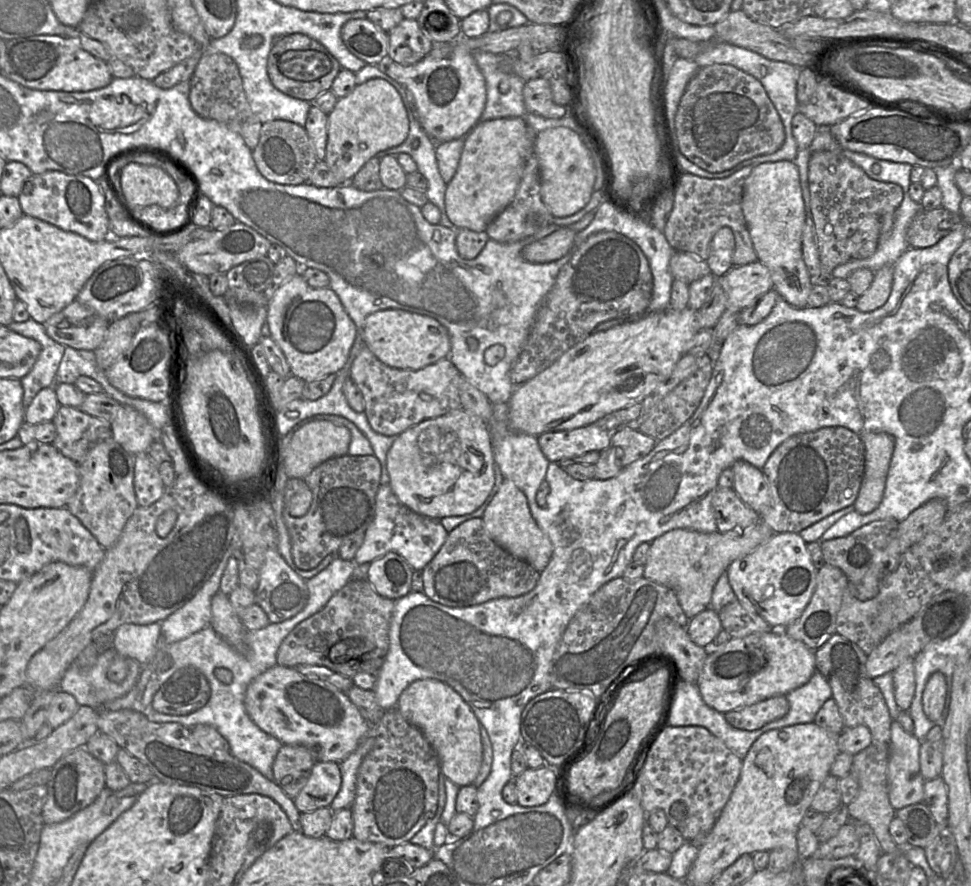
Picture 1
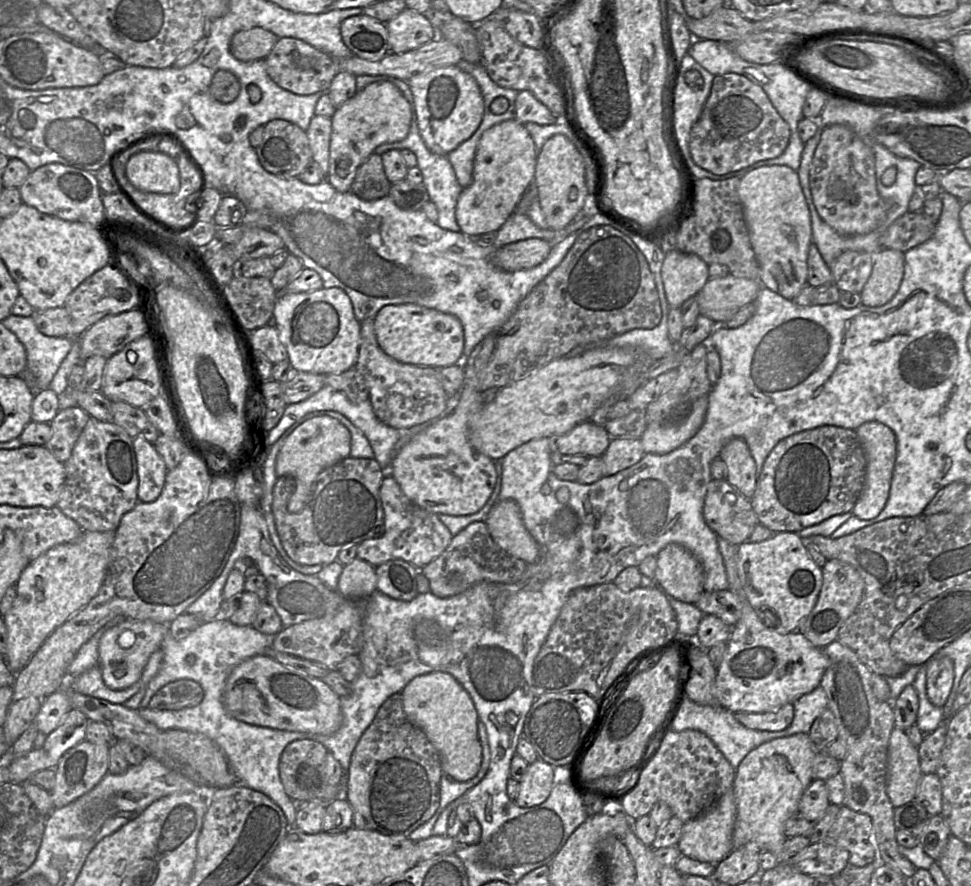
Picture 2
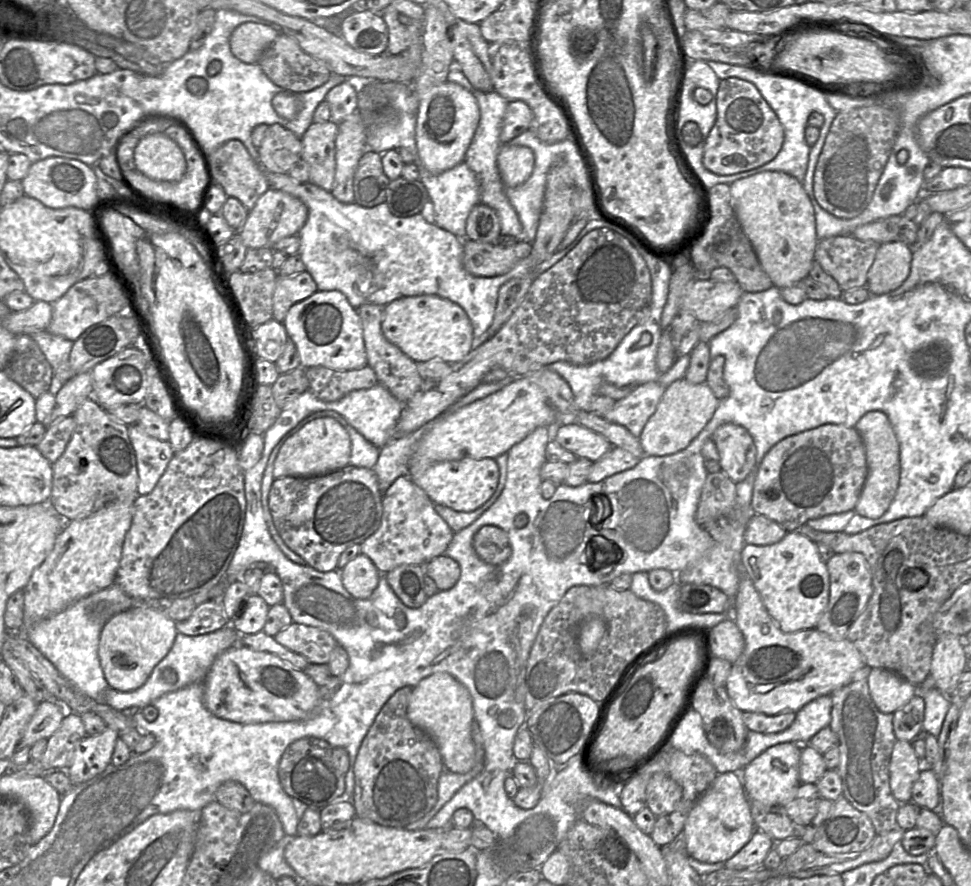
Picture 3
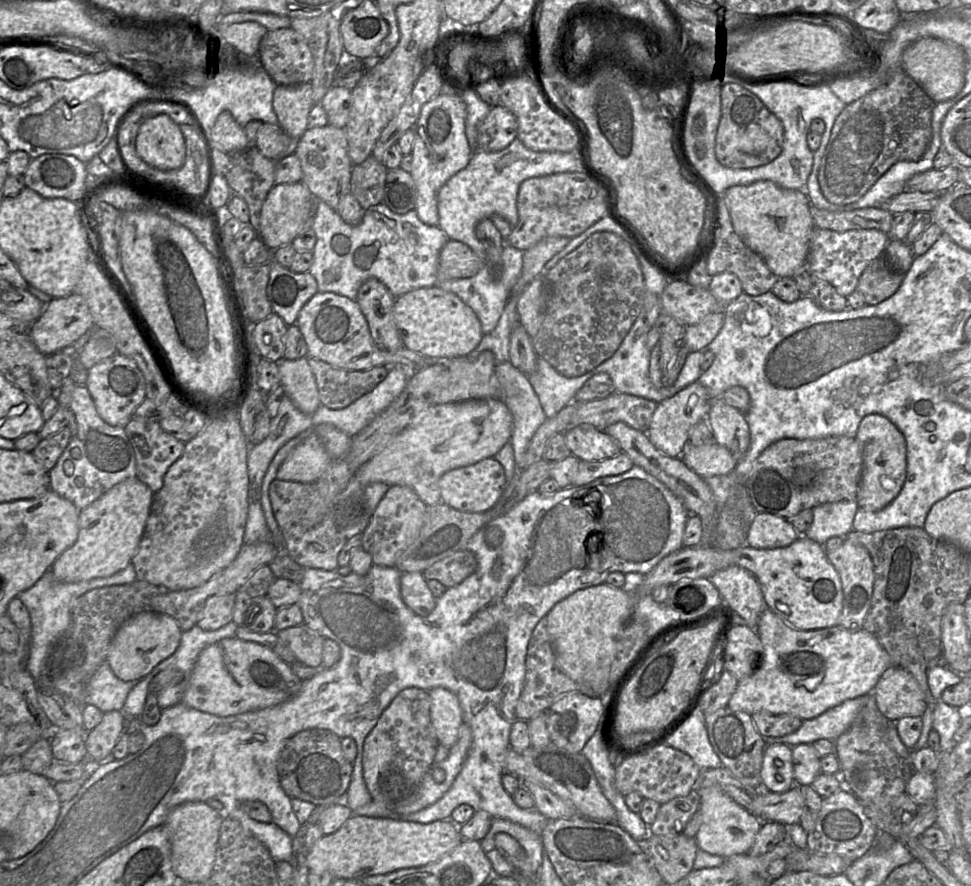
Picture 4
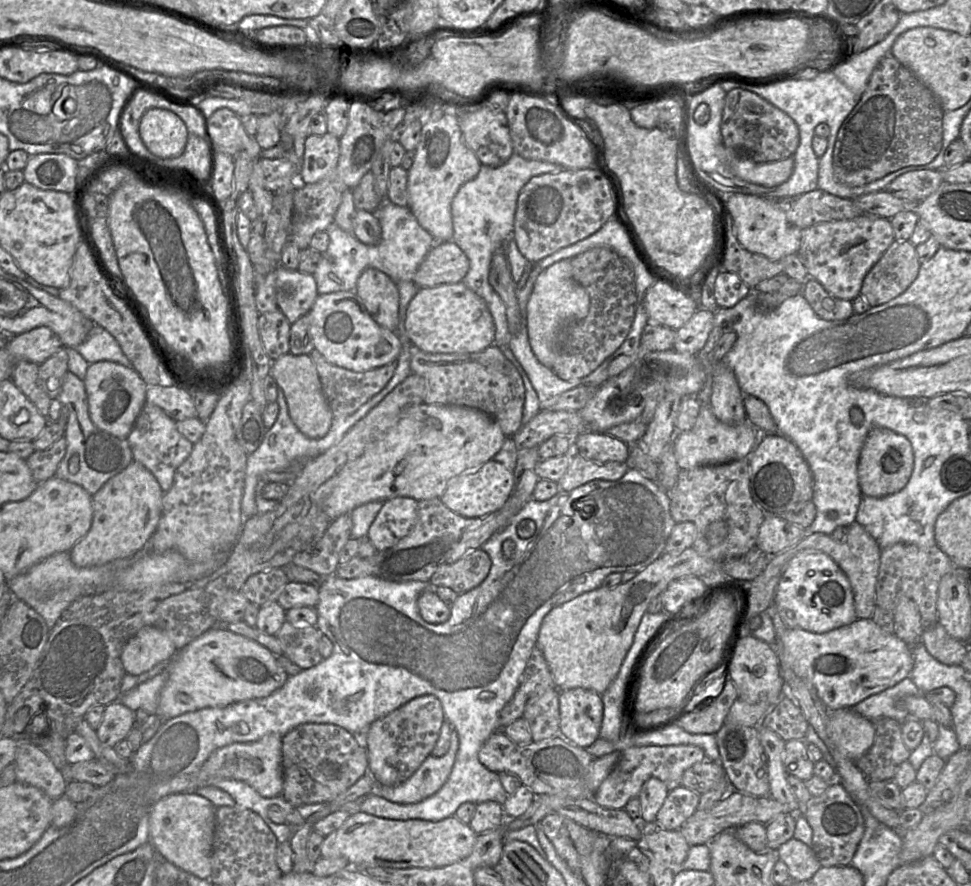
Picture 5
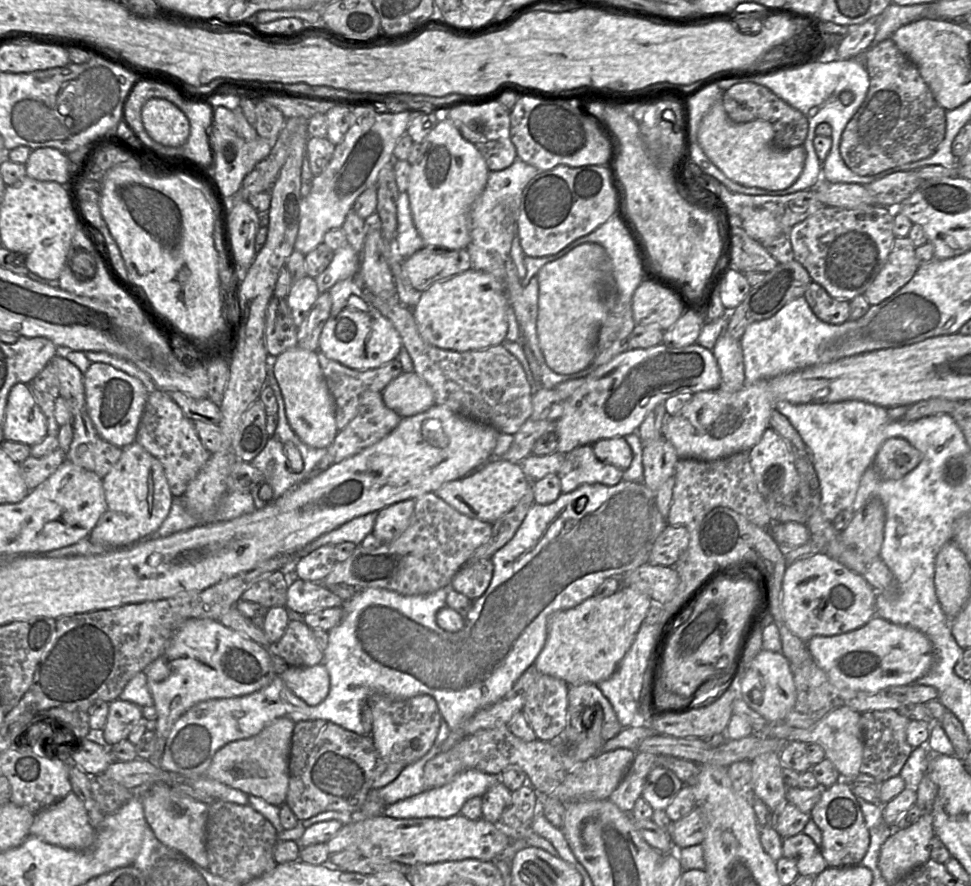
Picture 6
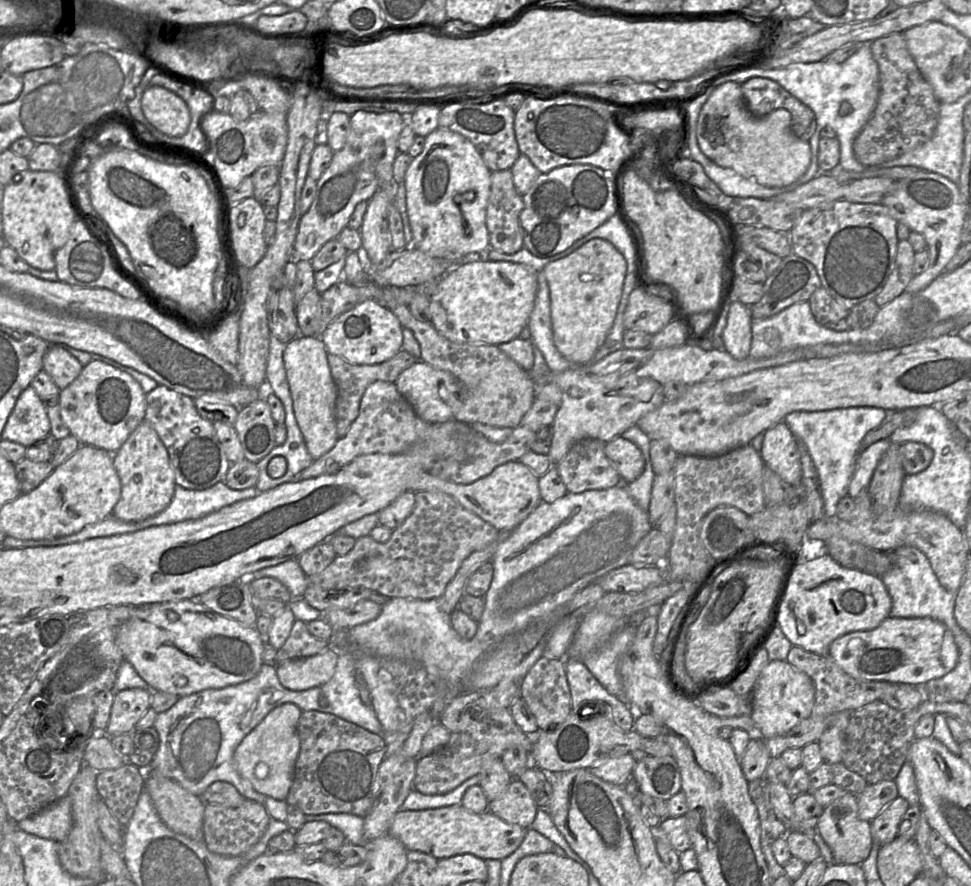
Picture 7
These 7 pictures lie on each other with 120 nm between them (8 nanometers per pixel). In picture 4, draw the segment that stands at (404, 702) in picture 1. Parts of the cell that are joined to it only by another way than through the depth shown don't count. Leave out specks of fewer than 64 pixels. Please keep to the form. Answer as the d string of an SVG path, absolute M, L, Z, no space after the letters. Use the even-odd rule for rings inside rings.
M436 687L429 691L430 717L439 745L450 749L459 738L463 712L457 696L448 689Z

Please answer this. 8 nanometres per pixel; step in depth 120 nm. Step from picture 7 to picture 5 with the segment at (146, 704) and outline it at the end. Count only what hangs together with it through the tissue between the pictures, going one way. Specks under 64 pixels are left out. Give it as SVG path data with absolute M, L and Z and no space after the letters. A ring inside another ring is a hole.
M117 700L105 706L103 718L96 733L101 743L114 747L127 738L134 726L134 712Z

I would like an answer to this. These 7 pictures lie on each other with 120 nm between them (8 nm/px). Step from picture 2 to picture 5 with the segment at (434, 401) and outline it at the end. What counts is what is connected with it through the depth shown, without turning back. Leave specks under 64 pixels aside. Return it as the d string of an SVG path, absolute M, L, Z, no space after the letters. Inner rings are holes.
M367 268L359 277L355 292L377 324L397 332L400 295L395 281L376 268Z

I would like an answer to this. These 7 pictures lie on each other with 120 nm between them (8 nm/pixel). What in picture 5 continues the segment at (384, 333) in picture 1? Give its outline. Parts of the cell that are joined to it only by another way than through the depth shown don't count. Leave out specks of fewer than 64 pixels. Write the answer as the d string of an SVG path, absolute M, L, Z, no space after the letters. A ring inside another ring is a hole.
M463 282L420 288L409 303L405 332L408 341L428 353L476 353L494 344L495 324L486 302Z

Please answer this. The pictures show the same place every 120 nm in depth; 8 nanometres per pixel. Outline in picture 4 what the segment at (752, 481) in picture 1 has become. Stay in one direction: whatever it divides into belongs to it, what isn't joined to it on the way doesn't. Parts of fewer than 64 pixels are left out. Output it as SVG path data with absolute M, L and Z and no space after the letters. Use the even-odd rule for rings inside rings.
M721 396L712 401L706 421L717 444L726 447L737 460L745 454L750 445L750 431L743 412L727 404Z

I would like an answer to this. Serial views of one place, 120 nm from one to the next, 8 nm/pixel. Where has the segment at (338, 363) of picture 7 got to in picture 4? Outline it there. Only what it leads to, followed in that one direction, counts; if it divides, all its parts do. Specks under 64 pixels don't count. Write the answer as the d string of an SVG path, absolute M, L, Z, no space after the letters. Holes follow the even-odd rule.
M307 358L316 380L320 402L330 409L349 406L381 383L390 369L375 366L369 370L343 370L322 360Z

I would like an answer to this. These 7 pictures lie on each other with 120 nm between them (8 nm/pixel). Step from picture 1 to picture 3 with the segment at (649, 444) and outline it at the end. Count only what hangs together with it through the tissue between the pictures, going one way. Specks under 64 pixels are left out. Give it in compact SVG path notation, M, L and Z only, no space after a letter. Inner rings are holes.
M613 447L607 455L594 462L587 482L596 483L614 474L635 467L639 463L640 457L629 451Z

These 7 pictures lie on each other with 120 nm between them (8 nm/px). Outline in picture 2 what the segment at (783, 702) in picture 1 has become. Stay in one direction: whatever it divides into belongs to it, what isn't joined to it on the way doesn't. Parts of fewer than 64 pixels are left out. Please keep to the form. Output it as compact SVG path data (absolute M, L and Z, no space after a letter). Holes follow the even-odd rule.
M786 704L773 712L738 712L734 715L737 721L747 728L775 732L786 729L792 723L794 708L793 704Z

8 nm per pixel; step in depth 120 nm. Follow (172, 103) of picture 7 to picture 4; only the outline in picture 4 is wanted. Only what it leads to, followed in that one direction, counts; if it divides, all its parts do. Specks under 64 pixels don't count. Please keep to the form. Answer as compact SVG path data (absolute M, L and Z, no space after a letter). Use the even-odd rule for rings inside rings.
M164 112L148 115L138 129L137 155L160 171L180 168L186 158L186 145L180 125Z

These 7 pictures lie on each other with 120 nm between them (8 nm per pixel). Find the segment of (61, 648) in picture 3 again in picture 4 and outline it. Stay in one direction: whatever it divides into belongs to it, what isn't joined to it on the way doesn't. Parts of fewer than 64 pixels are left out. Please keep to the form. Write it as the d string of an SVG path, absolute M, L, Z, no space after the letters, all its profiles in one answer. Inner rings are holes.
M131 563L125 569L109 577L94 578L76 583L60 582L54 578L53 574L49 570L34 586L17 595L30 614L32 635L30 655L26 669L38 684L38 689L39 687L43 687L44 673L47 669L49 656L54 646L70 626L72 603L91 590L131 584L136 580L135 569ZM105 661L87 684L85 705L93 705L103 713L121 711L130 690L138 682L120 680Z

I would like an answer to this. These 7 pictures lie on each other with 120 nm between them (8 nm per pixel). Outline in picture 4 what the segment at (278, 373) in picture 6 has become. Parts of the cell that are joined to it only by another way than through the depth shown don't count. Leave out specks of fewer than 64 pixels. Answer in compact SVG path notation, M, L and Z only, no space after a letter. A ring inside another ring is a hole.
M282 358L278 363L280 384L286 395L303 413L313 414L321 405L317 384L308 364L308 358Z

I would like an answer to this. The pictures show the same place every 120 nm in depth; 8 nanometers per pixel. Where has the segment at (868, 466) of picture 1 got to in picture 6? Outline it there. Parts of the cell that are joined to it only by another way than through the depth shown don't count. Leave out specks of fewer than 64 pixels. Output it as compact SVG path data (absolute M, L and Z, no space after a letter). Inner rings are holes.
M887 439L877 451L872 466L885 480L898 480L911 472L921 462L922 454L906 439Z

